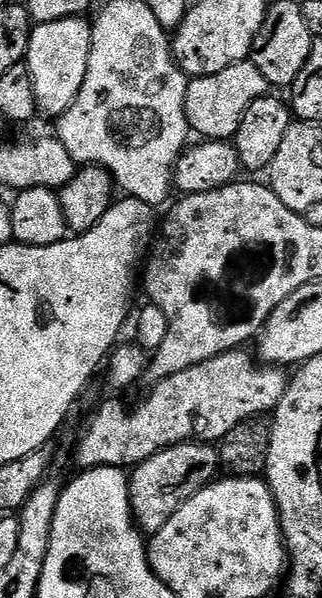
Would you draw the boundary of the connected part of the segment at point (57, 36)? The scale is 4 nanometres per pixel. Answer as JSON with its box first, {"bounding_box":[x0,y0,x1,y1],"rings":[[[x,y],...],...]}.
{"bounding_box":[25,16,91,118],"rings":[[[67,16],[57,22],[35,24],[31,29],[31,41],[25,61],[33,78],[35,107],[52,118],[66,114],[75,104],[77,94],[85,82],[85,70],[89,66],[91,49],[91,24],[83,16]]]}

